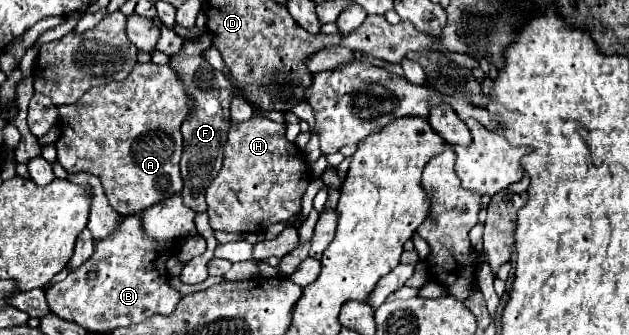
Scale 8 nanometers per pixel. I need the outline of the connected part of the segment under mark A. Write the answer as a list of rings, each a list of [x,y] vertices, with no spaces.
[[[136,64],[122,82],[88,90],[78,102],[60,106],[62,134],[54,142],[66,172],[90,172],[100,178],[110,206],[130,216],[180,192],[182,118],[188,114],[184,84],[168,64]]]

